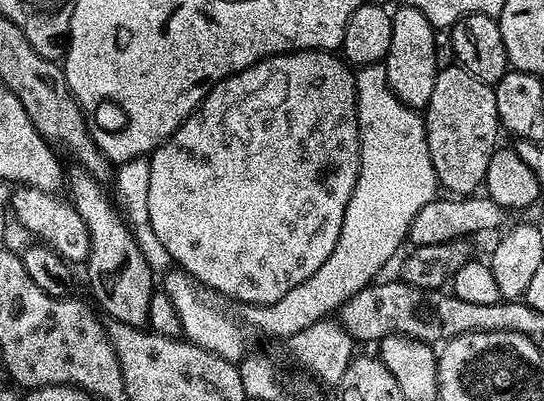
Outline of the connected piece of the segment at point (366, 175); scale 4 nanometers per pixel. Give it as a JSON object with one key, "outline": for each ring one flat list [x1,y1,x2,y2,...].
{"outline":[[374,63,368,67,360,67,355,76,355,108,359,122,359,176,357,185,351,194,349,205,345,209,345,217,341,221,341,233,337,237,337,245,333,245,333,253,325,257,325,265,313,273,301,285,289,289,281,301,260,305,258,303,236,303,226,295,220,295,211,287,193,278,188,271,171,269,162,276,161,290,173,301,173,309,177,309,177,317,181,321,182,338,189,343,196,343,201,349,213,353,222,359,239,361,248,354,251,342,263,334,267,339,288,341,295,333,307,329,315,322,321,322,334,316,343,307,349,297,361,293,361,289,371,286,375,275,395,254,399,246,405,243,407,231,411,228,413,217,431,199,437,195,437,180,433,161,429,157,427,144,427,128,422,114,414,107,407,107,395,96,387,80,387,69,383,63]]}

